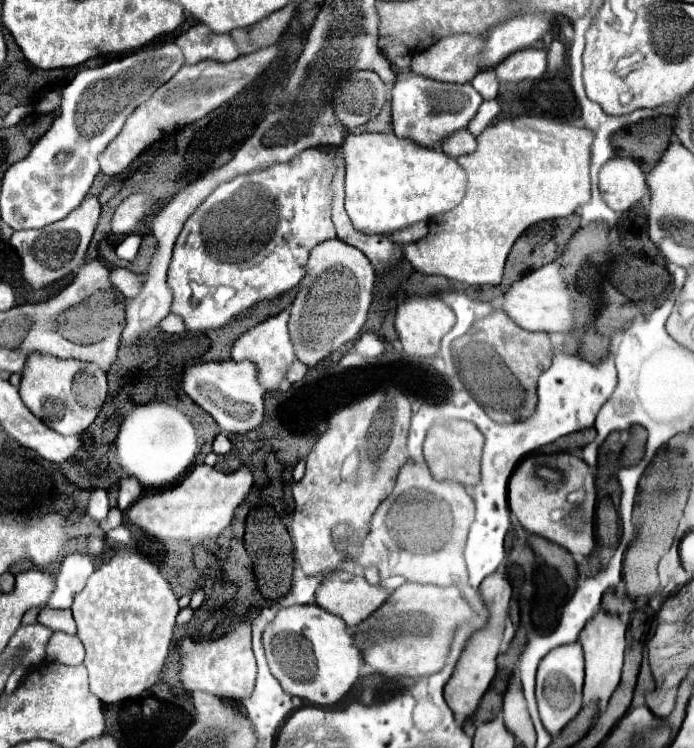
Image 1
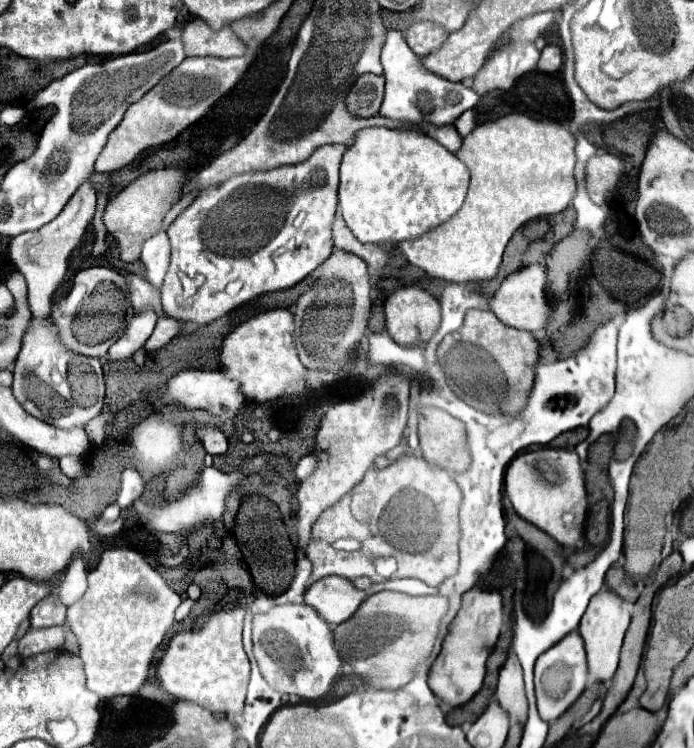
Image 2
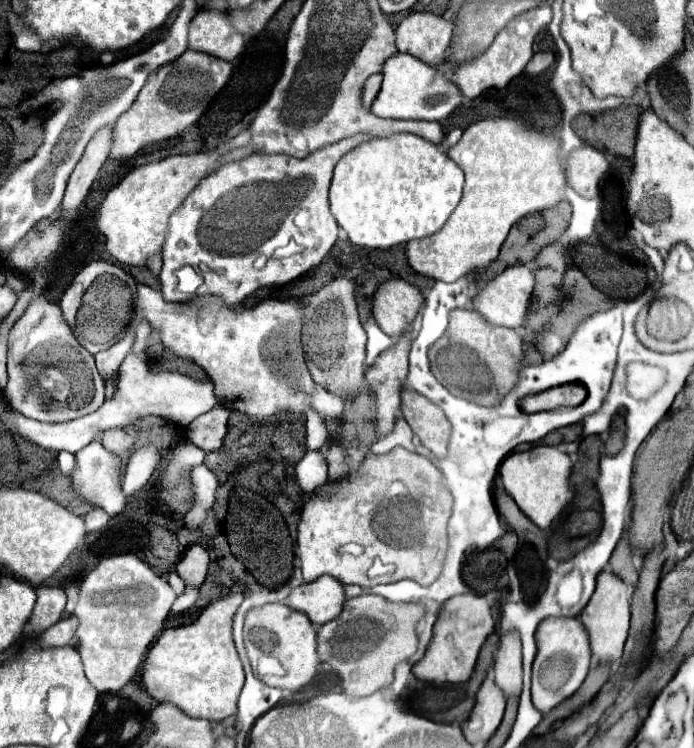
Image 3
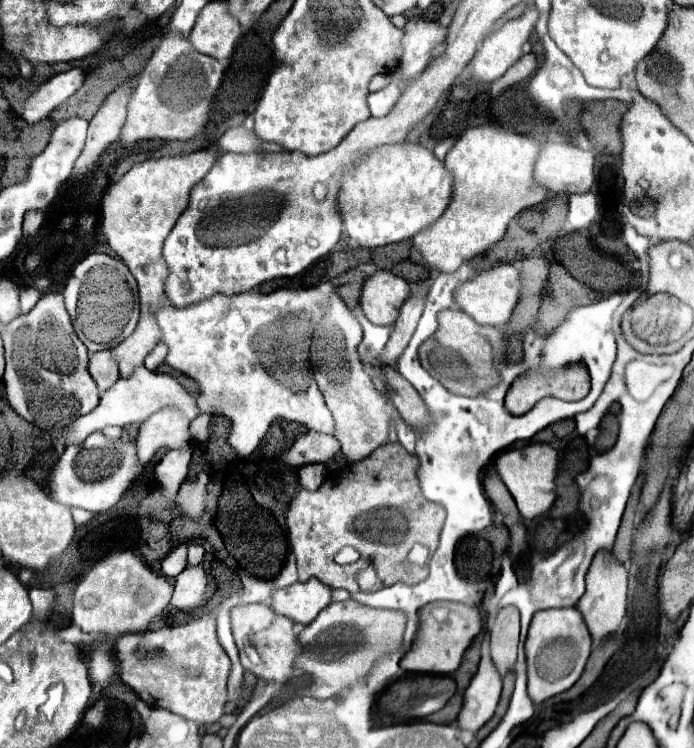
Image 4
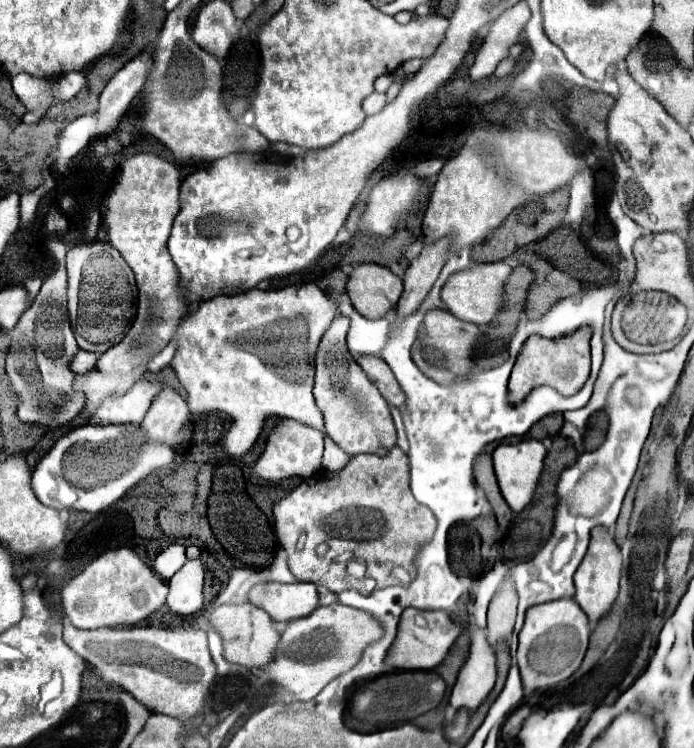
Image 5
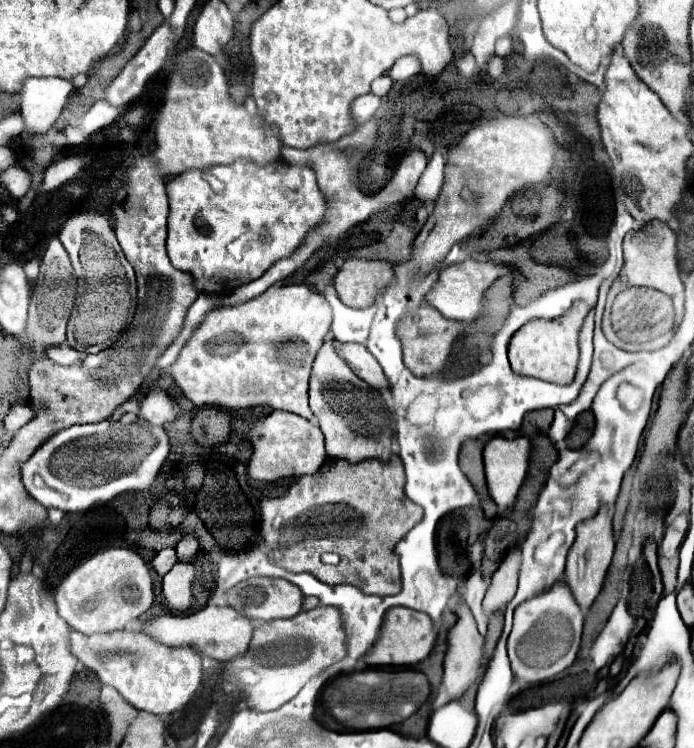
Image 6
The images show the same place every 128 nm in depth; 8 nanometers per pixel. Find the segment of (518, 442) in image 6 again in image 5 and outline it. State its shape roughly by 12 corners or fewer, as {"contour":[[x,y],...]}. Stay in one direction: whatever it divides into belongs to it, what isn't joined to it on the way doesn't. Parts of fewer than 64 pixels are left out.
{"contour":[[534,438],[492,452],[512,512],[532,500],[546,446]]}

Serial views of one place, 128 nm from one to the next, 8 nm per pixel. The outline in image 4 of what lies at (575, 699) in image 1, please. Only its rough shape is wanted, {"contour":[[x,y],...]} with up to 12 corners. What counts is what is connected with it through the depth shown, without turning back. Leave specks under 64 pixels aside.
{"contour":[[578,608],[536,612],[524,642],[536,704],[580,678],[592,648]]}

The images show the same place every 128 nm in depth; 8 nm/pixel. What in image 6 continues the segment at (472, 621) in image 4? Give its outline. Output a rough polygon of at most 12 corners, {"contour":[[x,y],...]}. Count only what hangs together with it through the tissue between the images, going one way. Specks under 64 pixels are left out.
{"contour":[[390,608],[368,666],[408,666],[430,654],[436,632],[422,612]]}

